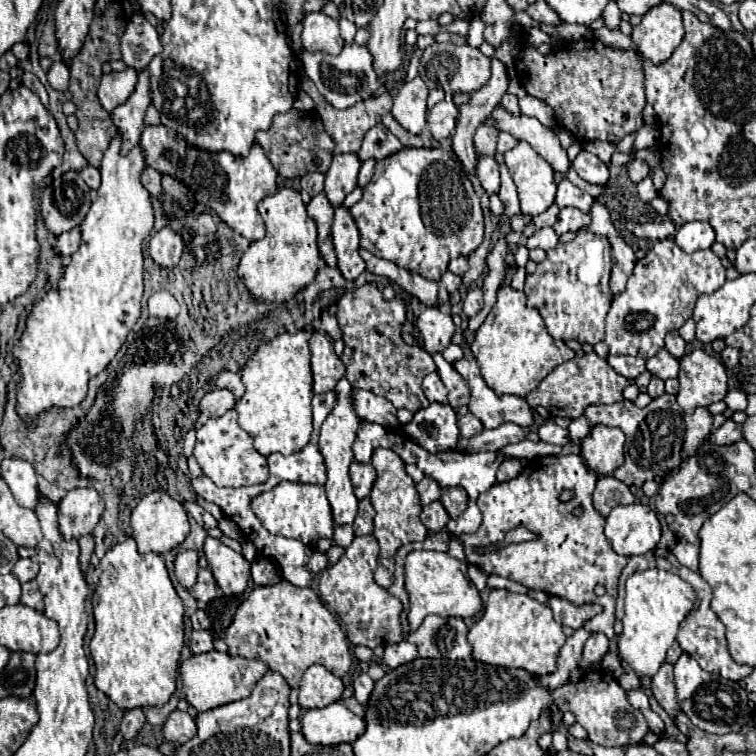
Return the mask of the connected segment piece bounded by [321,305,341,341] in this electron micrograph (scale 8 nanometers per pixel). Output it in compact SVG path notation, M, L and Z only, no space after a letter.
M331 305L327 311L323 311L321 321L323 321L323 329L325 329L325 331L327 331L335 341L337 341L337 339L341 339L341 329L339 329L339 325L337 325L335 311L337 311L337 307Z

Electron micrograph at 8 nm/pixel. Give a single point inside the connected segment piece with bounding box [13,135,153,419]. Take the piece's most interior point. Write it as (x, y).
(75, 331)

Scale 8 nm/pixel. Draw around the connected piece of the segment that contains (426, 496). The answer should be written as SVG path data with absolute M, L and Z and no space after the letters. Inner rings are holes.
M423 477L423 481L417 483L417 491L419 491L419 497L421 497L421 505L429 505L429 503L433 503L441 497L439 485L429 477Z

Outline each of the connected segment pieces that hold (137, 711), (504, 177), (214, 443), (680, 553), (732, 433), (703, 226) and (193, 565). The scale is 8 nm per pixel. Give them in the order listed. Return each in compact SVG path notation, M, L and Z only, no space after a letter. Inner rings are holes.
M135 707L125 711L125 717L121 721L121 733L125 739L133 739L137 735L137 731L143 727L145 723L145 711L143 707Z
M501 163L501 189L499 189L499 199L503 201L503 215L505 217L513 217L513 215L521 215L521 209L519 209L519 199L517 199L517 189L515 189L515 183L505 167L505 163Z
M229 409L221 417L211 417L205 425L197 429L197 443L193 449L203 473L221 487L241 487L241 485L259 485L269 479L267 457L263 457L253 447L253 437L245 433L237 423L237 411Z
M677 543L673 549L673 555L679 559L681 565L689 567L691 571L697 571L699 565L699 547L691 543Z
M727 419L719 429L715 429L709 437L709 441L713 445L733 445L737 441L743 439L743 431L741 431L741 425L733 423L731 419Z
M705 221L685 223L675 233L675 243L685 253L695 253L699 249L709 249L713 245L713 241L715 241L715 231Z
M181 551L175 559L175 577L177 577L177 581L185 589L191 589L195 579L197 579L197 571L199 571L197 551Z

